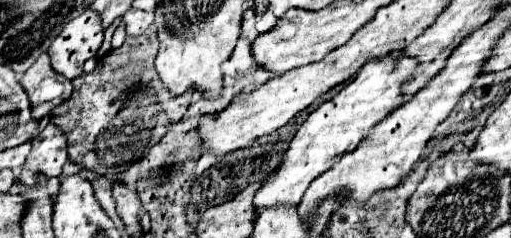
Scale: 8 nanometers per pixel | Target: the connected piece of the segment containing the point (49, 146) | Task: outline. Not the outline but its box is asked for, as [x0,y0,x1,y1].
[20,122,68,186]

